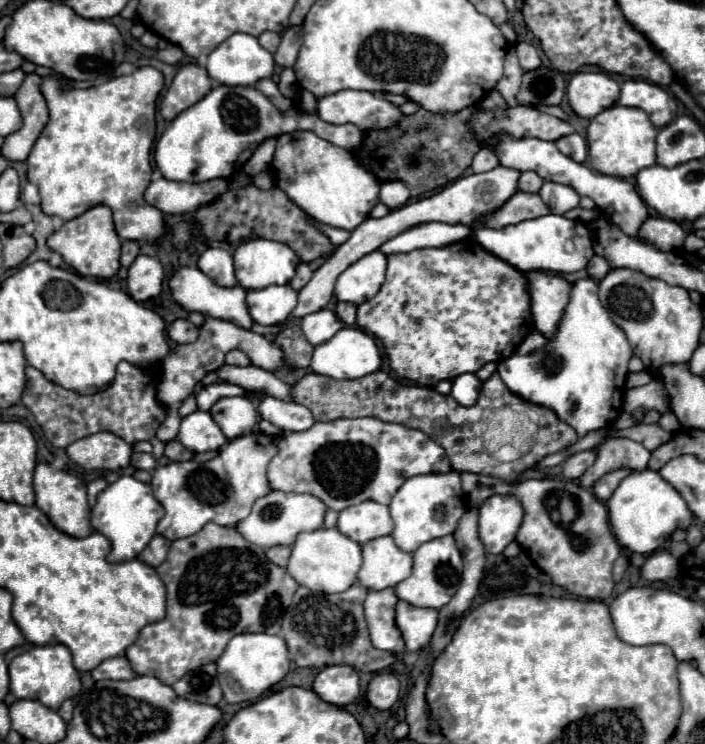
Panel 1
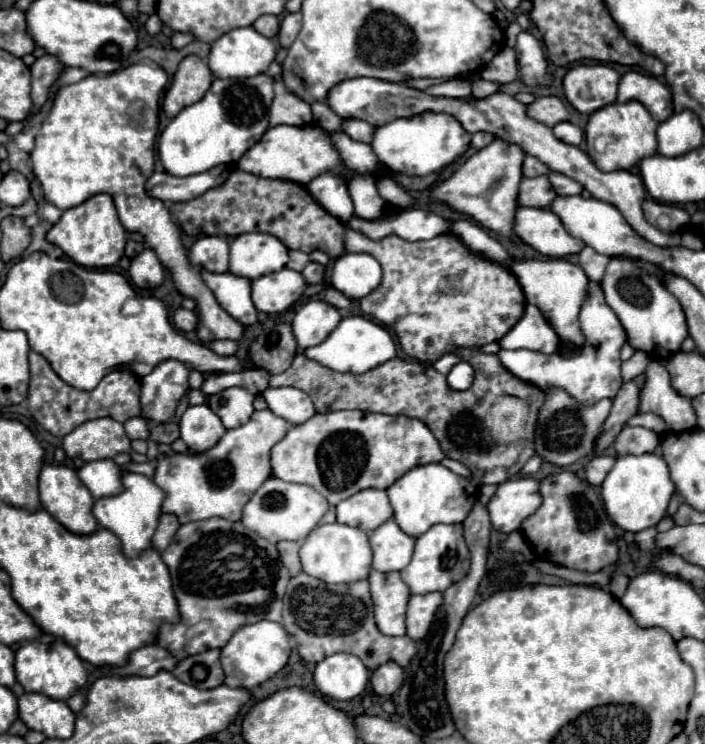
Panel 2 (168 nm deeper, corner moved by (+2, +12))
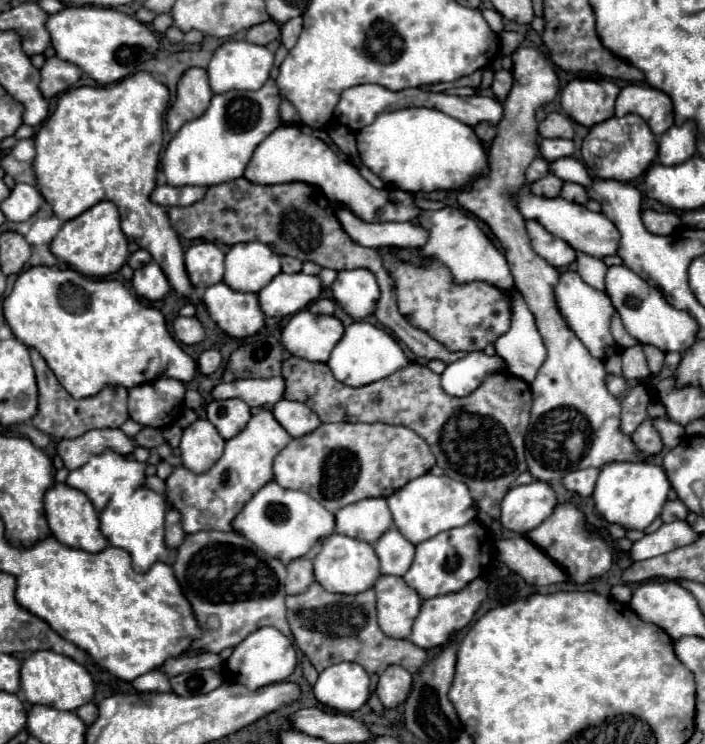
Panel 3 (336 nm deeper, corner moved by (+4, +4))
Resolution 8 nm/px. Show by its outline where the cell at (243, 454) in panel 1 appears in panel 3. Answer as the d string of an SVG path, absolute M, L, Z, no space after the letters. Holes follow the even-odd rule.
M261 410L259 414L251 416L245 430L235 438L225 442L223 456L213 464L213 468L205 474L193 474L185 466L177 466L173 474L167 478L167 502L181 512L181 524L187 534L199 530L219 530L231 532L233 518L249 496L263 488L267 482L273 480L273 458L291 442L293 438L287 430L275 420L271 410ZM213 502L221 502L217 510L213 510Z

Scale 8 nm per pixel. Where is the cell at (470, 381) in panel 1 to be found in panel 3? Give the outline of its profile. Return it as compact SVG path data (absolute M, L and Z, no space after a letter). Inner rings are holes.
M483 350L469 352L463 358L447 364L441 374L441 388L449 396L467 396L473 392L487 376L503 372L507 368L505 360L497 354L485 354Z

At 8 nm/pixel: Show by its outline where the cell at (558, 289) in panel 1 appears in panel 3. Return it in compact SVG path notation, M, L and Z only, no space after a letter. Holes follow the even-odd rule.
M565 272L561 274L561 280L555 288L555 298L561 314L565 316L567 324L573 328L577 338L585 344L585 348L599 360L607 360L609 356L619 352L619 346L611 334L611 318L615 314L615 308L607 296L607 292L595 290L589 284L581 280L577 272Z

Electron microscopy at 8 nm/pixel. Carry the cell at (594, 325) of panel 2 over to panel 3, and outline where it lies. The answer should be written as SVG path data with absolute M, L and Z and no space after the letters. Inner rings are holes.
M609 374L607 376L607 388L609 388L609 392L613 392L613 396L621 396L627 390L627 382L623 376Z

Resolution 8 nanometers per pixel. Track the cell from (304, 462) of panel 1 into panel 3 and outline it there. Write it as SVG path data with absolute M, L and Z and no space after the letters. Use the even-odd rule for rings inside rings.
M341 422L321 424L315 432L291 440L289 446L277 454L273 472L279 486L307 492L329 512L337 512L363 498L387 498L409 480L427 474L433 464L435 456L429 444L411 428Z

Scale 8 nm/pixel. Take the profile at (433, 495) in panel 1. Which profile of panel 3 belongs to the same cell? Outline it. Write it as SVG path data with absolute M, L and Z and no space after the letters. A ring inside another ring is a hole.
M431 472L419 476L417 480L411 480L405 484L405 488L399 488L393 496L387 498L387 502L395 526L413 544L425 542L443 530L465 526L477 518L477 506L473 504L473 498L469 496L465 484L449 476L433 476Z

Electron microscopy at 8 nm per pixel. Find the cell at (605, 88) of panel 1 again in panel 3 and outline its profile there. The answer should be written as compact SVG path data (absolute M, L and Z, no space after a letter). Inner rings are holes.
M571 80L561 92L561 106L569 118L587 128L615 116L619 86L611 80Z

